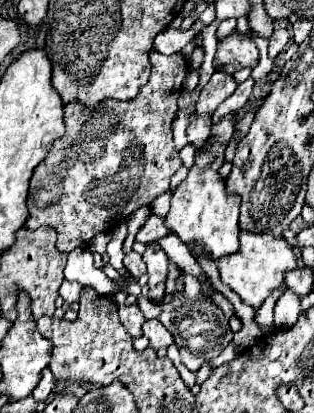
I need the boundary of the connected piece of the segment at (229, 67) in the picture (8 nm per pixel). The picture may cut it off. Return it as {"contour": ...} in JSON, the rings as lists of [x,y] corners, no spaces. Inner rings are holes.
{"contour":[[[233,31],[217,49],[215,55],[215,67],[225,71],[225,73],[235,73],[243,67],[257,67],[259,63],[259,51],[257,47],[251,43],[249,37],[241,37],[237,35],[237,31]]]}

